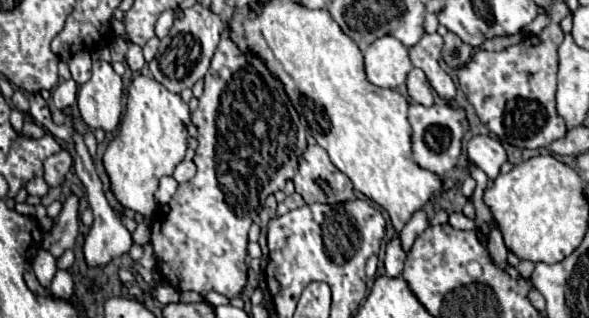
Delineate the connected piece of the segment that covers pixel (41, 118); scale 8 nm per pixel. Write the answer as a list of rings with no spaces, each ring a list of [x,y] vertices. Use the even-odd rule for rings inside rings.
[[[39,92],[27,94],[27,98],[29,98],[29,104],[31,104],[29,112],[31,112],[31,116],[33,116],[33,120],[35,120],[37,124],[49,128],[49,132],[51,132],[55,138],[61,138],[61,140],[65,140],[65,142],[73,142],[73,144],[75,144],[75,150],[71,152],[71,154],[73,154],[73,160],[75,160],[75,172],[77,172],[79,180],[83,182],[83,186],[85,186],[85,190],[87,190],[87,200],[89,200],[89,206],[91,206],[93,218],[95,218],[95,220],[93,220],[93,226],[91,226],[91,230],[89,230],[89,234],[87,234],[87,238],[85,238],[85,246],[83,246],[87,264],[89,264],[89,266],[103,266],[103,264],[111,262],[113,258],[119,258],[119,256],[127,254],[129,248],[133,246],[131,232],[125,228],[125,224],[121,222],[119,214],[115,214],[115,210],[109,206],[107,198],[103,196],[103,184],[101,184],[97,172],[95,172],[95,170],[89,170],[89,172],[87,172],[87,162],[93,162],[93,160],[91,160],[91,156],[89,156],[89,152],[87,152],[87,146],[85,146],[83,138],[73,130],[71,116],[67,116],[67,122],[65,122],[63,126],[57,126],[57,124],[53,124],[51,112],[49,112],[47,106],[35,106],[35,100],[43,100]]]

